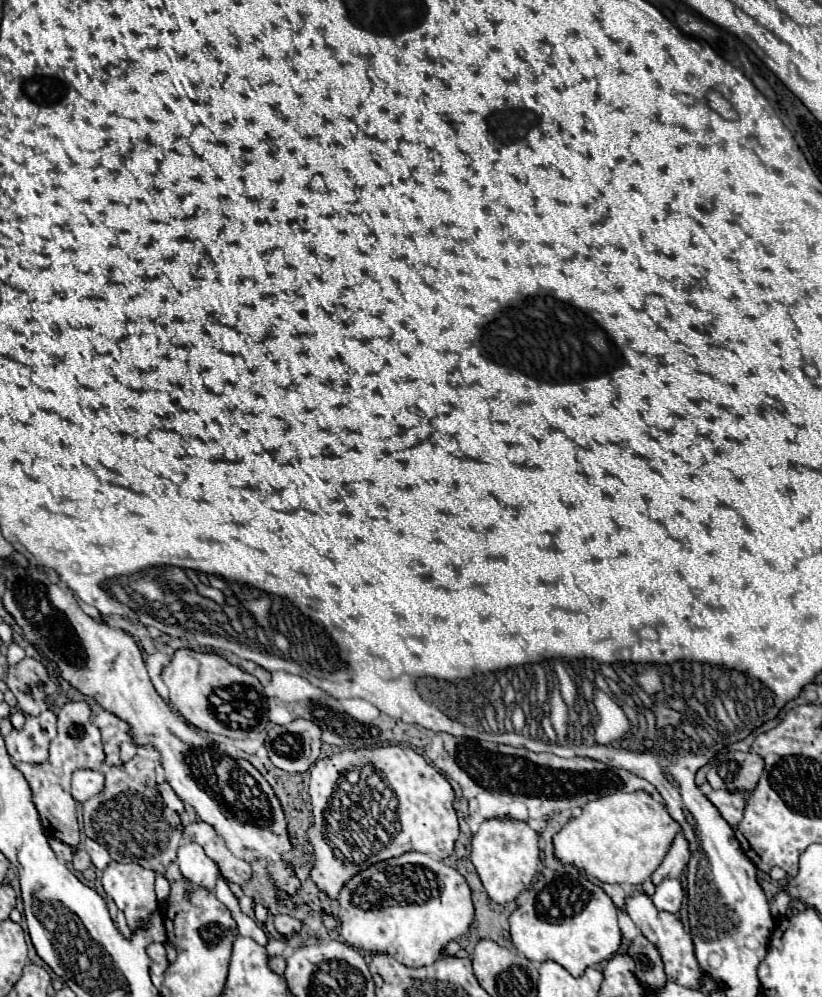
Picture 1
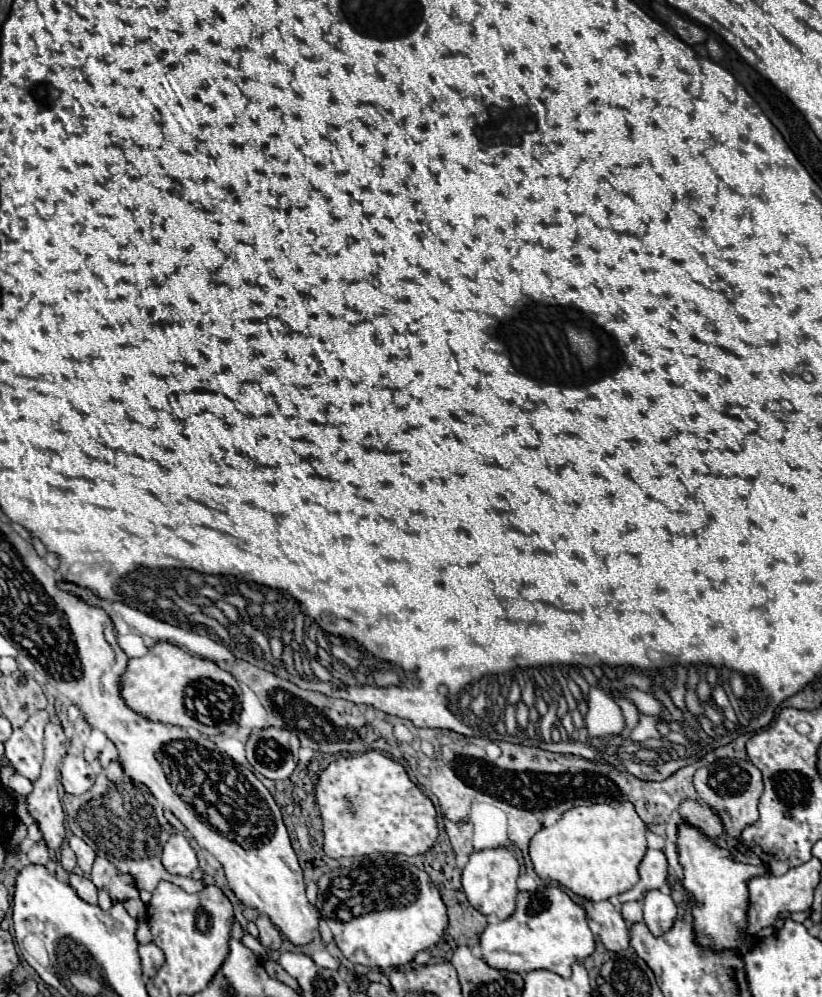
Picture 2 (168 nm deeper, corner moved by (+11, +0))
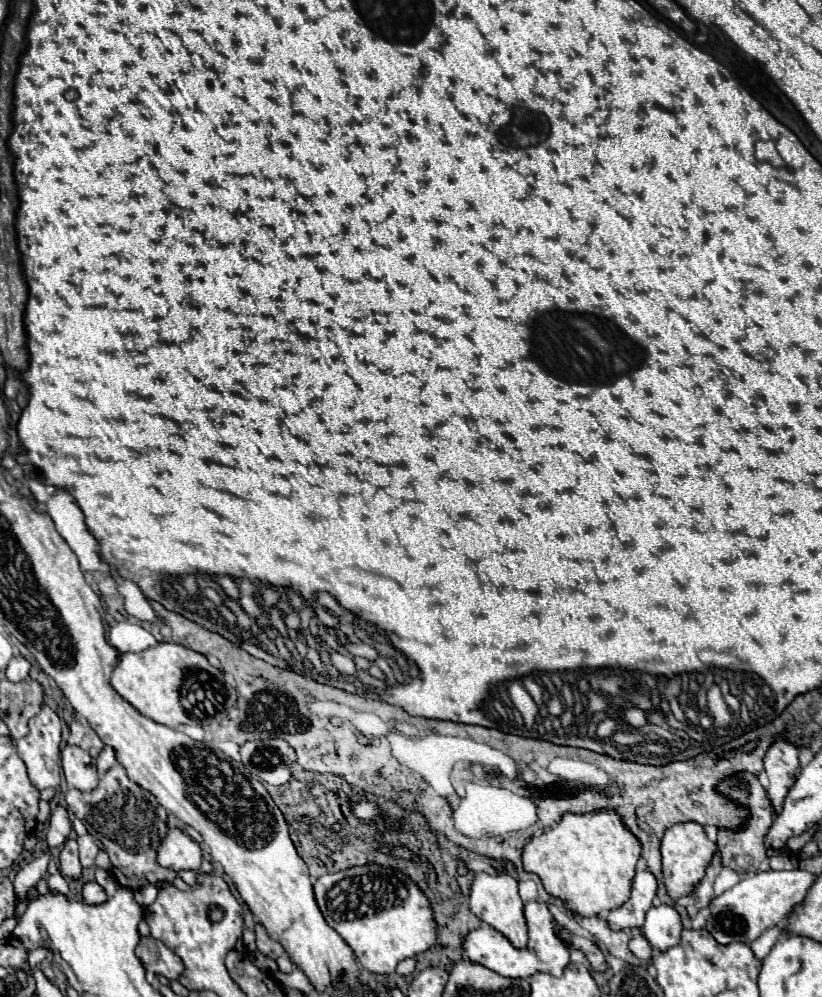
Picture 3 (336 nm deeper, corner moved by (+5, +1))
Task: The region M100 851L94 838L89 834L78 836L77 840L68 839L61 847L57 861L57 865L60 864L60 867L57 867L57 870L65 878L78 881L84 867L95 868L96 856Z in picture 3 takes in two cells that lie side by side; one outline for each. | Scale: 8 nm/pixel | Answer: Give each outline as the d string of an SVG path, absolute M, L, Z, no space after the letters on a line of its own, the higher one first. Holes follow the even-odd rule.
M86 834L82 835L82 837L78 836L77 842L79 845L79 861L82 867L95 868L96 856L101 850L96 845L94 838Z
M68 839L65 841L59 855L57 865L60 864L60 867L57 867L57 870L61 872L61 875L65 876L65 878L68 877L78 881L81 877L83 867L79 861L79 845L77 840Z

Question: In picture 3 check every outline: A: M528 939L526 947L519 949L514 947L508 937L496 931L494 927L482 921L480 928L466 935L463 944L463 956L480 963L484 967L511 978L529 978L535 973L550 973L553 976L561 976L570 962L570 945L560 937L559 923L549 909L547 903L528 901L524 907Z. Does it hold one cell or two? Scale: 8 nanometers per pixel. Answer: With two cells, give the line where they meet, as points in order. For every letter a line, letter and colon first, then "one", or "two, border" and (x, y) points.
A: one

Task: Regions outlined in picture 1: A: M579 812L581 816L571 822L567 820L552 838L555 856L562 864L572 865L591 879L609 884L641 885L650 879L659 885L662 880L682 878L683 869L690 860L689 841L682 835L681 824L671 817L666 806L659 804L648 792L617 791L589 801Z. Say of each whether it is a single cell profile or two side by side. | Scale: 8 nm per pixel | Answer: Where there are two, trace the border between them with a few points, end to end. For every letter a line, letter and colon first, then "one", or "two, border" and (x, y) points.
A: two, border (681, 833), (672, 840), (664, 857), (652, 872), (650, 878)

